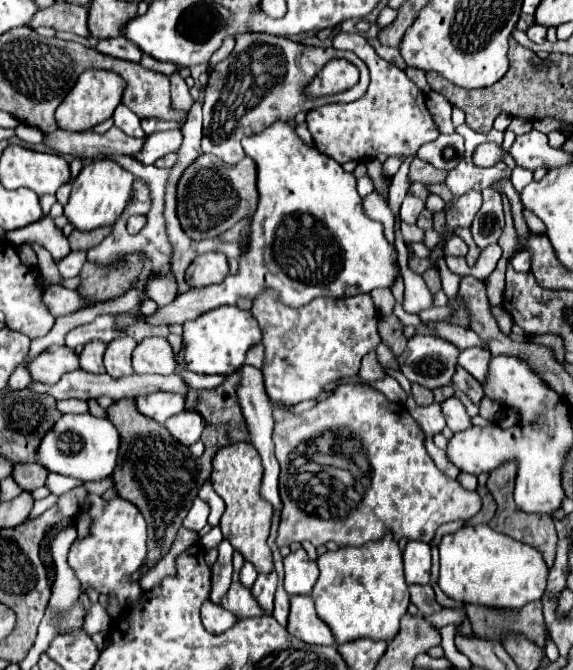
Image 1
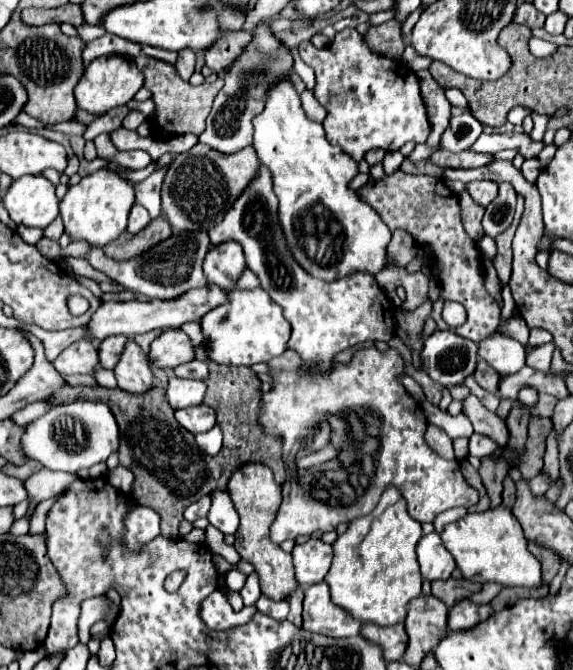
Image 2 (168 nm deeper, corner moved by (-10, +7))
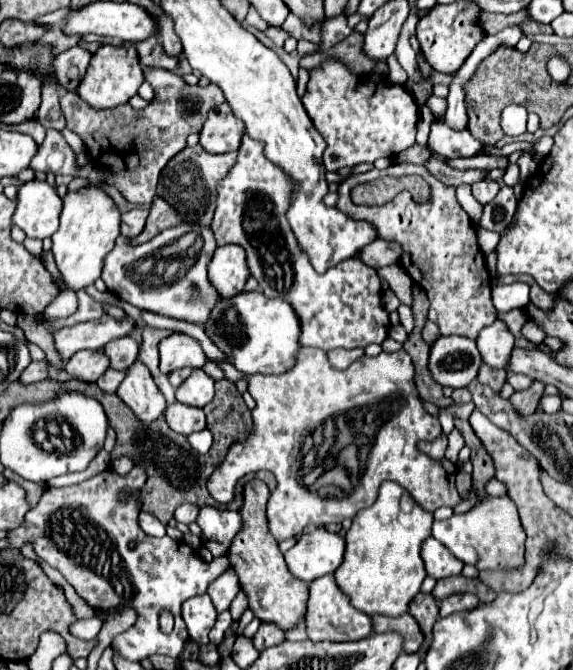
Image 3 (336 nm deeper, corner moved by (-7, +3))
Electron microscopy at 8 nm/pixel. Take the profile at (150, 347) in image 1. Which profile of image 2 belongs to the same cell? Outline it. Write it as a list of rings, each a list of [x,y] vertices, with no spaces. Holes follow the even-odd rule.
[[[181,329],[163,331],[149,349],[149,361],[161,369],[173,369],[193,359],[193,345]]]

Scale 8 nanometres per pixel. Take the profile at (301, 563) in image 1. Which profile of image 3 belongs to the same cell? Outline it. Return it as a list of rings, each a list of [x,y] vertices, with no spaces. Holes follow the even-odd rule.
[[[326,529],[302,533],[298,543],[286,551],[284,557],[290,573],[310,583],[338,569],[344,557],[344,539]]]

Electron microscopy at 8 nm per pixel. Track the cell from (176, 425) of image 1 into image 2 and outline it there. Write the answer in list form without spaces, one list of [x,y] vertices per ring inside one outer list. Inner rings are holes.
[[[195,405],[175,411],[175,419],[191,433],[205,433],[215,425],[215,411],[209,405]]]

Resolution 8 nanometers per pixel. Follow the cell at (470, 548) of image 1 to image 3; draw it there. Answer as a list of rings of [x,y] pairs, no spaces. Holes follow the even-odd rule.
[[[484,497],[468,513],[452,515],[446,521],[434,521],[432,535],[460,561],[476,565],[478,569],[516,569],[524,563],[526,533],[510,497]]]

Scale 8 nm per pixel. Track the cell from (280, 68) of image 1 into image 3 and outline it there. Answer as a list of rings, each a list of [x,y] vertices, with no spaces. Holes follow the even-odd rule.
[[[222,103],[210,111],[208,121],[200,131],[200,145],[208,153],[236,151],[244,131],[244,123],[232,115],[232,109],[226,103]]]

